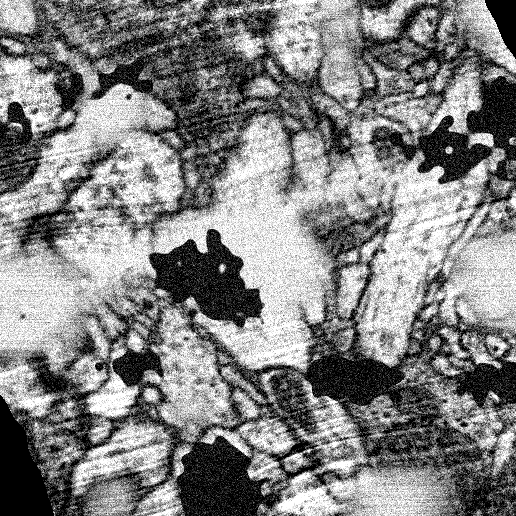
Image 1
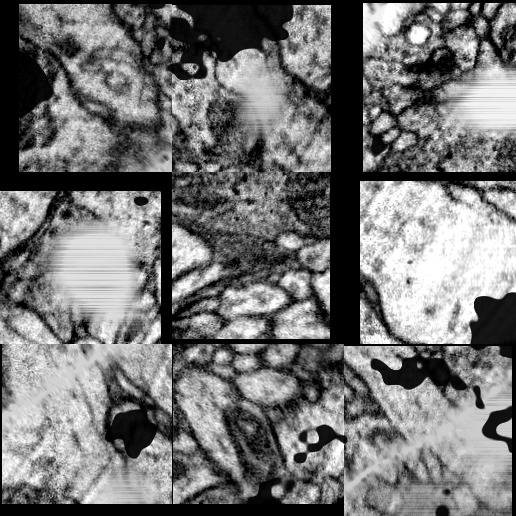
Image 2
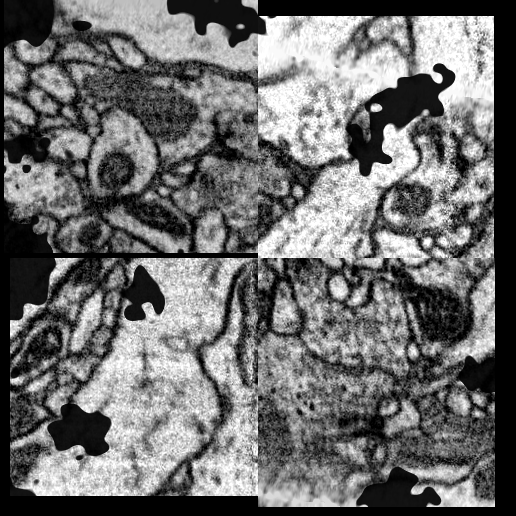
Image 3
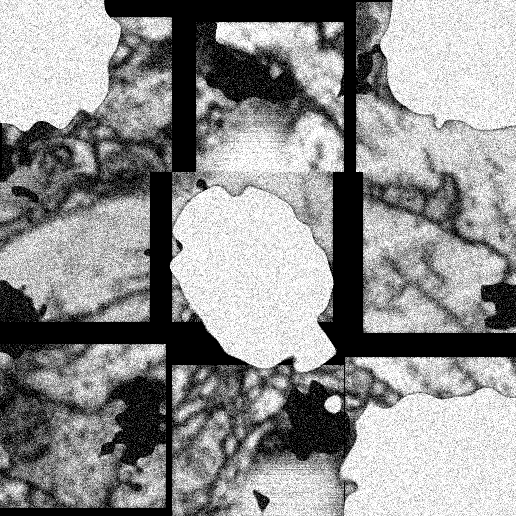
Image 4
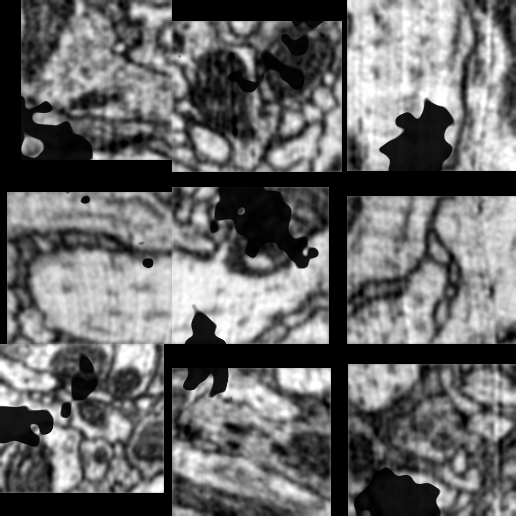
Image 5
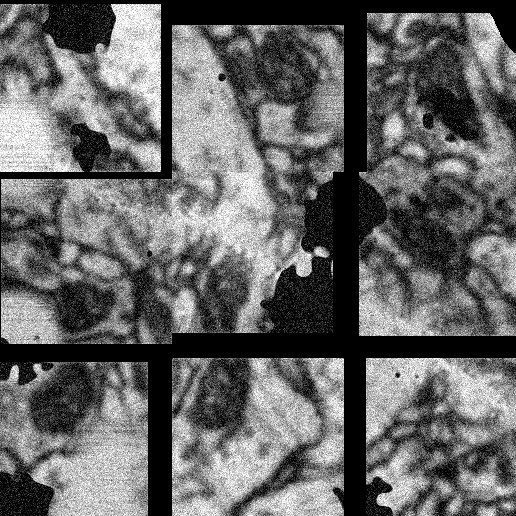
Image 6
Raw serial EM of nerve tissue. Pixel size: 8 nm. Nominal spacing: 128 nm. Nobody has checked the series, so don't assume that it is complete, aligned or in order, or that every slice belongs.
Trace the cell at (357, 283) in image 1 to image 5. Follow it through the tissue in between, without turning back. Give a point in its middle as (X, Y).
(212, 147)

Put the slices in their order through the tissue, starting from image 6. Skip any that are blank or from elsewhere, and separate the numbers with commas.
6, 5, 4, 3, 2, 1

